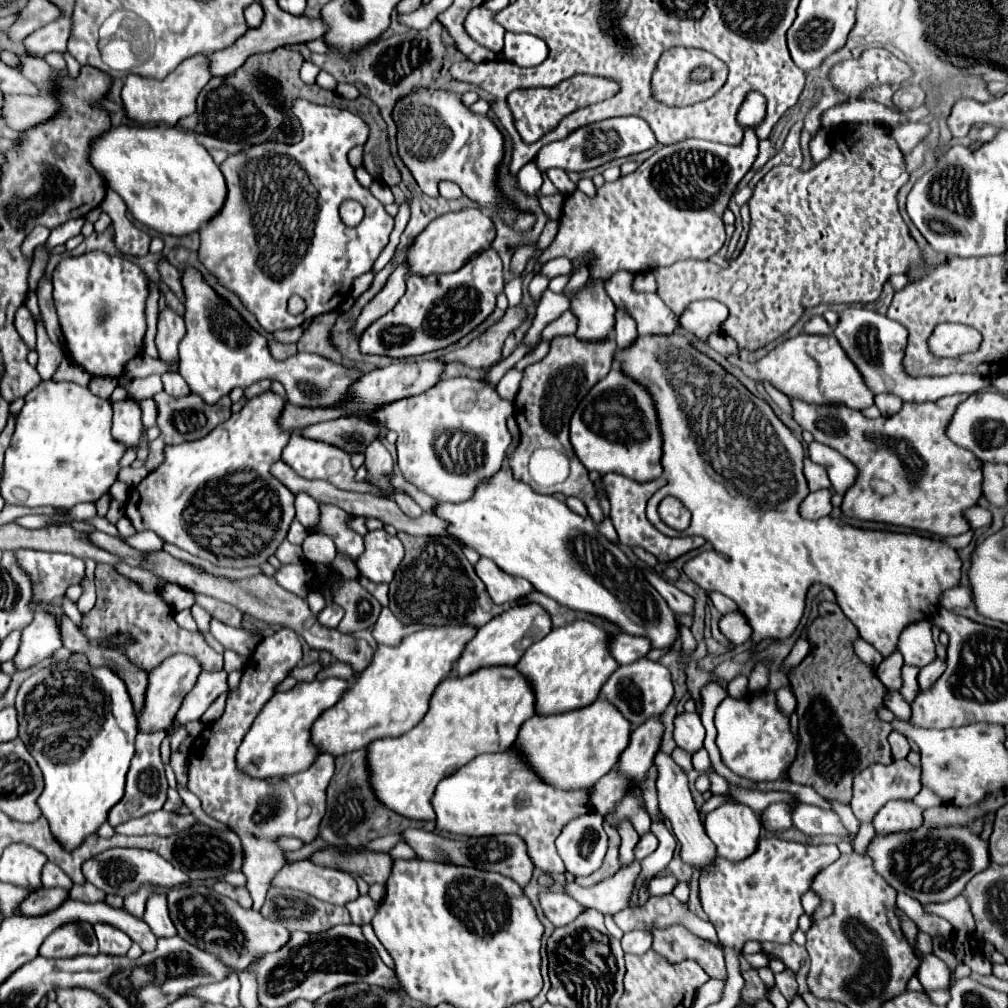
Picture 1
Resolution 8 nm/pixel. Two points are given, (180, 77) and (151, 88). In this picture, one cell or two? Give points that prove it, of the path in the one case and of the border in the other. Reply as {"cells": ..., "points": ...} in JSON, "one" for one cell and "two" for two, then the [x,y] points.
{"cells":"one","points":[[166,85]]}

